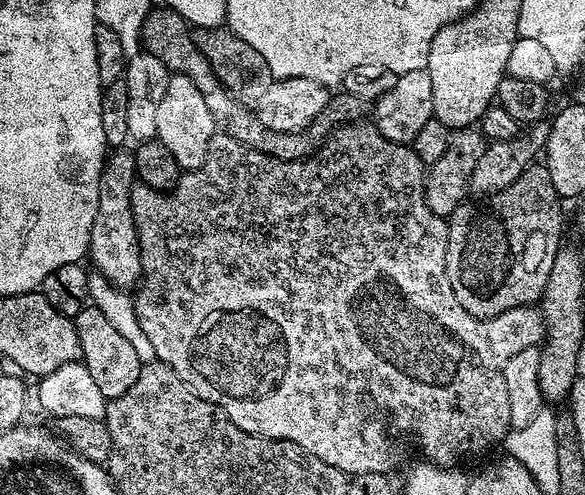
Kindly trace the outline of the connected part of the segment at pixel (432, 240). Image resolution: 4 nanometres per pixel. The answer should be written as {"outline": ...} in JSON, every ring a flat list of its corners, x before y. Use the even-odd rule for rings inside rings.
{"outline":[[356,121,356,122,354,122,354,123,347,123,347,124,345,124,345,125,344,125,344,127,339,127,339,128,338,128,338,129,337,129,337,130,336,130,336,131,334,131,334,132,333,132,333,133,332,133,332,134,331,134,331,136,330,136,330,137,328,137,328,139,326,139,326,140,325,140,325,141,324,141,324,142,323,142,323,145,322,145,322,147,320,147,320,148,319,148,319,150,318,150,318,151,316,151,316,152,315,152,315,154,314,154,314,155,310,155,310,156,309,156,309,158,308,158,308,159,298,159,298,160,297,160,297,161,281,161,281,160,280,160,280,159,278,159,278,158,277,158,277,157,273,157,273,156,272,156,272,155,266,155,266,154,265,154,265,153,261,153,261,152,260,152,260,151,258,151,258,150,257,150,257,149,253,149,253,148,252,148,252,147,250,147,250,146,249,146,249,145,245,145,245,144,244,144,244,143,242,143,242,142,241,142,241,141,237,141,237,140,236,140,236,139,234,139,234,137,233,137,233,136,231,136,231,135,225,135,225,134,222,134,222,133,217,133,217,134,215,134,215,136,213,136,213,138,211,138,211,140,210,140,210,141,209,141,209,153,208,153,208,154,207,154,207,160,205,160,205,162,203,162,203,164,201,164,201,166,200,166,200,167,198,167,198,169,197,169,197,170,195,170,195,171,183,171,183,172,182,172,182,174,180,174,180,177,179,177,179,182,178,182,178,183,176,183,176,184,175,184,175,186,174,186,174,187,172,187,172,188,171,188,171,190,169,190,169,191,154,191,154,190,153,190,153,188,152,188,152,187,150,187,150,186,149,186,149,185,145,185,145,184,144,184,144,183,140,183,140,182,138,182,138,181,136,181,136,182,134,182,134,183,132,183,132,184,131,184,131,211,132,211,132,212,133,212,133,213,134,213,134,217,135,217,135,228,136,228,136,229,137,229,137,233,138,233,138,234,139,234,139,252,140,252,140,253,141,253,141,265,142,265,142,266,143,266,143,274,142,274,142,276,141,276,141,282,140,282,140,283,139,283,139,284,138,284,138,287,137,287,137,292,138,292,138,291,139,291,139,295,138,295,138,294,136,294,136,295,135,295,135,296,134,296,134,301,135,301,135,312,136,312,136,313,137,313,137,321,138,321,138,322,139,322,139,324,140,324,140,325,141,325,141,329,142,329,142,330,143,330,143,332,144,332,144,333,145,333,145,337,149,337,149,345,150,345,150,346,151,346,151,348,152,348,152,349,153,349,153,353,154,353,154,354,155,354,155,359,156,359,156,360,158,360,158,362,160,362,160,363,164,363,164,364,165,364,165,365,169,365,169,366,170,366,170,367,171,367,171,368,173,368,173,370,175,370,175,372,177,372,177,373,178,373,178,375,179,375,179,376,180,376,180,377,181,377,181,381,185,381,185,382,186,382,186,383,187,383,187,384,188,384,188,385,190,385,190,386,191,386,191,388,192,388,192,389,194,389,194,390,195,390,195,391,196,391,196,392,197,392,197,394,198,394,198,395,199,395,199,396,200,396,200,397,202,397,202,399,204,399,204,400,205,400,205,401,209,401,209,402,210,402,210,403,216,403,216,405,218,405,218,407,220,407,220,408,221,408,221,409,222,409,222,410,223,410,223,411,224,411,224,413,226,413,226,414,227,414,227,416,228,416,228,417,230,417,230,419,231,419,231,420,232,420,232,421,233,421,233,425,237,425,237,426,238,426,238,427,239,427,239,428,240,428,240,429,241,429,241,430,242,430,242,431,247,431,247,432,248,432,248,433,249,433,249,434,251,434,251,435,264,435,264,437,265,437,265,438,267,438,267,439,284,439,284,440,285,440,285,441,289,441,289,442,290,442,290,443,291,443,291,437,293,437,293,443,295,443,295,444,297,444,297,445,298,445,298,447,301,447,301,448,303,448,303,450,304,450,304,451,307,451,307,452,309,452,309,453,310,453,310,455,312,455,312,456,313,456,313,457,317,457,317,458,318,458,318,459,320,459,320,460,321,460,321,461,325,461,325,463,326,463,326,464,327,464,327,465,333,465,333,466,334,466,334,467,336,467,336,468,337,468,337,469,341,469,341,470,342,470,342,471,344,471,344,472,345,472,345,473,346,473,346,475,347,475,347,476,349,476,349,477,354,477,354,476,357,476,357,475,364,475,364,474,365,474,365,473,381,473,381,474,382,474,382,475,387,475,387,474,388,474,388,473,391,473,391,470,393,470,393,469,394,469,394,467,395,467,395,466,397,466,397,465,398,465,398,463,399,463,399,458,401,458,401,457,402,457,402,455,403,455,403,454,405,454,405,453,406,453,406,451,407,451,407,443,408,443,408,445,409,445,409,446,411,446,411,447,416,447,416,449,417,449,417,450,419,450,419,451,420,451,420,453,421,453,421,454,423,454,423,455,420,455,420,456,422,456,422,458,423,458,423,459,424,459,424,460,426,460,426,462,428,462,428,463,433,463,433,464,435,464,435,466,437,466,437,467,450,467,450,468,454,468,454,467,455,467,455,466,456,466,456,465,459,465,459,464,462,464,462,463,459,463,459,462,461,462,461,461,462,461,462,459,467,459,467,458,469,458,469,457,470,457,470,455,479,455,479,454,481,454,481,453,482,453,482,451,487,451,487,450,489,450,489,449,490,449,490,447,495,447,495,446,497,446,497,445,498,445,498,443,499,443,499,446,500,446,500,444,502,444,502,443,503,443,503,442,504,442,504,440,506,440,506,437,507,437,507,432,508,432,508,431,510,431,510,430,512,430,512,425,511,425,511,406,510,406,510,405,509,405,509,389,508,389,508,388,507,388,507,382,506,382,506,381,505,381,505,365,509,365,509,361,510,361,510,360,511,360,511,359,512,359,512,358,513,358,513,356,514,356,514,355,516,355,516,354,517,354,517,353,521,353,521,349,529,349,529,348,530,348,530,347,539,347,539,346,540,346,540,344,542,344,542,342,543,342,543,340,544,340,544,339,546,339,546,337,547,337,547,326,545,326,545,324,543,324,543,315,542,315,542,313,540,313,540,312,539,312,539,308,538,308,538,306,535,306,535,305,532,305,532,306,529,306,529,307,518,307,518,308,517,308,517,309,513,309,513,310,512,310,512,311,506,311,506,313,504,313,504,315,502,315,502,317,500,317,500,318,498,318,498,319,478,319,478,318,477,318,477,317,473,317,473,316,472,316,472,315,470,315,470,313,469,313,469,312,468,312,468,311,466,311,466,310,465,310,465,309,464,309,464,308,463,308,463,306,462,306,462,305,461,305,461,301,457,301,457,293,453,293,453,285,449,285,449,273,448,273,448,272,447,272,447,224,448,224,448,220,447,220,447,219,446,219,446,218,444,218,444,216,442,216,442,215,435,215,435,214,434,214,434,213,433,213,433,209,429,209,429,205,428,205,428,204,427,204,427,202,426,202,426,201,425,201,425,184,426,184,426,183,427,183,427,176,426,176,426,174,425,174,425,164,423,164,423,162,421,162,421,160,419,160,419,159,418,159,418,155,417,155,417,153,415,153,415,152,414,152,414,149,413,149,413,147,412,147,412,146,411,146,411,145,408,145,408,144,406,144,406,143,394,143,394,142,393,142,393,141,389,141,389,140,388,140,388,139,387,139,387,138,386,138,386,137,385,137,385,136,383,136,383,135,382,135,382,133,381,133,381,132,379,132,379,131,378,131,378,129,377,129,377,128,375,128,375,127,374,127,374,125,372,125,372,124,371,124,371,123,370,123,370,122,367,122,367,121],[293,343,297,343,297,345,299,345,299,343,301,343,301,347,299,347,299,349,303,349,303,351,299,351,299,349,297,349,297,353,303,353,303,355,301,355,301,357,295,357,295,363,299,363,299,365,301,365,301,367,303,367,303,365,305,365,305,369,303,369,303,371,311,371,311,373,313,373,313,371,325,371,325,379,329,379,329,381,331,381,331,383,329,383,329,387,327,387,327,385,325,385,325,405,321,405,321,409,319,409,319,405,317,405,317,409,311,409,311,407,305,407,305,411,301,411,301,405,299,405,299,413,297,413,297,411,291,411,291,407,285,407,285,405,281,405,281,399,277,399,277,397,279,397,279,391,275,391,275,387,273,387,273,381,269,381,269,377,271,377,271,373,269,373,269,371,271,371,271,369,269,369,269,367,271,367,271,365,277,365,277,367,279,367,279,365,281,365,281,367,283,367,283,365,285,365,285,361,283,361,283,359,285,359,285,357,287,357,287,355,285,355,285,353,287,353,287,347,291,347,291,345,293,345],[263,397,269,397,269,399,271,399,271,397,273,397,273,399,277,399,277,401,269,401,269,403,263,403],[301,415,307,415,307,425,299,425,299,423,295,423,295,421,299,421,299,419,301,419],[329,419,331,419,331,421,333,421,333,425,327,425,327,421,329,421],[339,423,345,423,345,431,349,431,349,433,351,433,351,431,353,431,353,427,355,427,355,429,359,429,359,433,371,433,371,435,325,435,325,433,323,433,323,431,327,431,327,429,329,429,329,427,333,427,333,429,335,429,335,431,339,431]]}

